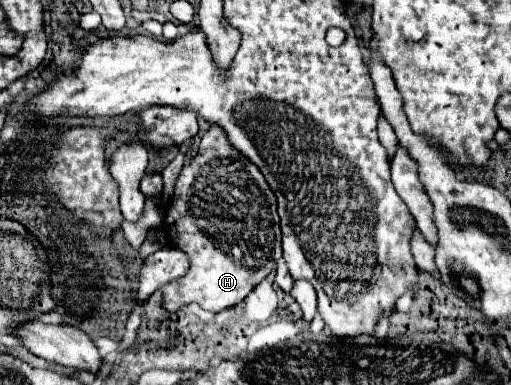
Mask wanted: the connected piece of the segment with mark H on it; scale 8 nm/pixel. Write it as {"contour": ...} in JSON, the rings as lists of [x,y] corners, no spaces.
{"contour":[[[210,124],[208,132],[204,132],[202,136],[196,158],[190,164],[182,166],[174,186],[174,196],[164,210],[162,222],[170,242],[178,250],[186,252],[190,260],[190,268],[182,278],[176,278],[160,288],[162,308],[166,312],[176,312],[190,302],[196,302],[198,306],[214,314],[232,308],[242,302],[254,290],[254,286],[276,268],[276,260],[282,256],[282,232],[276,212],[276,196],[258,166],[246,160],[246,156],[242,156],[242,152],[238,152],[230,144],[230,140],[226,140],[226,132],[222,132],[218,124]]]}

